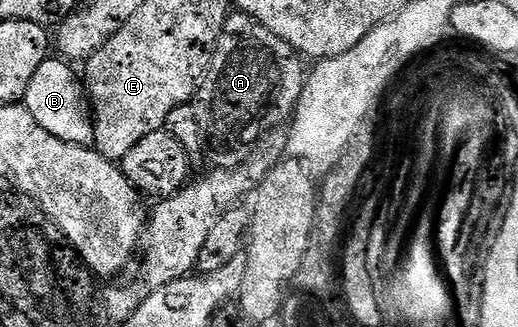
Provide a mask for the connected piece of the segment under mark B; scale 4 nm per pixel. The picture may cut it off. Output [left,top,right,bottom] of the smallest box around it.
[23,58,94,148]

